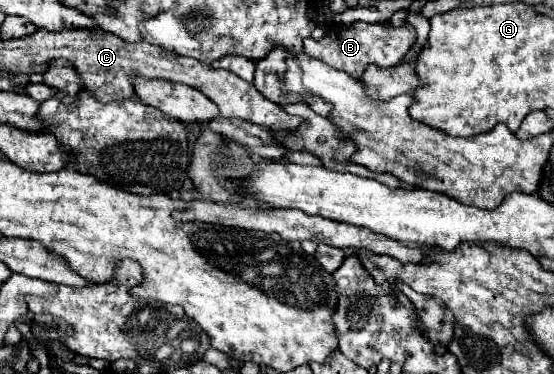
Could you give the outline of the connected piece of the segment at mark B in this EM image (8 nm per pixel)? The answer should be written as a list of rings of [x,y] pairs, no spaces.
[[[353,22],[349,26],[345,24],[331,24],[321,40],[307,38],[305,52],[311,58],[317,58],[335,70],[343,70],[353,78],[361,78],[365,68],[369,64],[375,64],[379,68],[391,68],[397,66],[399,60],[405,56],[405,52],[415,44],[417,32],[411,24],[401,24],[401,26],[391,26],[391,22],[381,22],[381,24],[367,24],[367,22]]]

